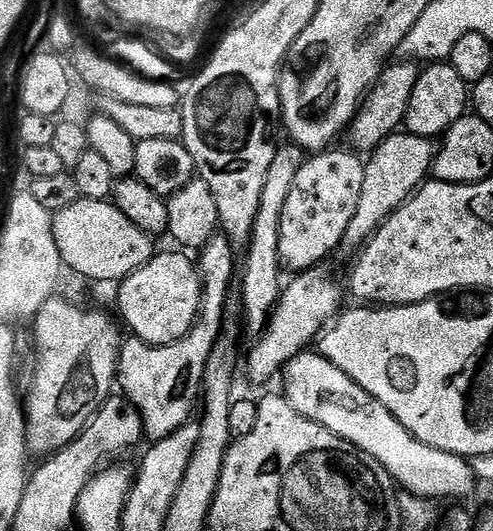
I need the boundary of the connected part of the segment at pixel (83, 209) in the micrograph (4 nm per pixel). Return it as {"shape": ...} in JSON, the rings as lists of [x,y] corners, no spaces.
{"shape":[[[79,197],[75,203],[68,205],[68,209],[60,209],[53,212],[52,220],[54,222],[54,240],[56,249],[60,249],[60,257],[67,268],[70,267],[78,275],[83,275],[86,279],[95,279],[98,283],[114,283],[126,279],[133,271],[153,259],[156,254],[154,248],[155,240],[146,235],[120,209],[116,209],[113,202],[105,199],[83,199]]]}

